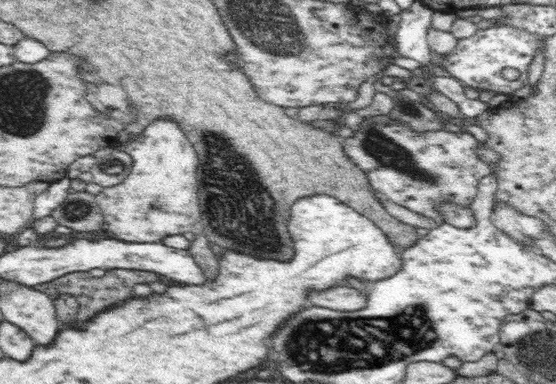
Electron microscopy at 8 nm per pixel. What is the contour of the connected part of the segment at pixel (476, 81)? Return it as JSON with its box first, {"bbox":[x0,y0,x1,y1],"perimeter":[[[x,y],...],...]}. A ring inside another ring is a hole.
{"bbox":[441,25,538,97],"perimeter":[[[492,25],[486,29],[478,29],[472,36],[457,39],[456,46],[441,60],[443,72],[459,80],[465,86],[478,90],[497,92],[509,97],[528,82],[528,66],[537,52],[538,38],[524,29],[510,25]],[[504,68],[514,68],[520,72],[517,80],[502,77]]]}

